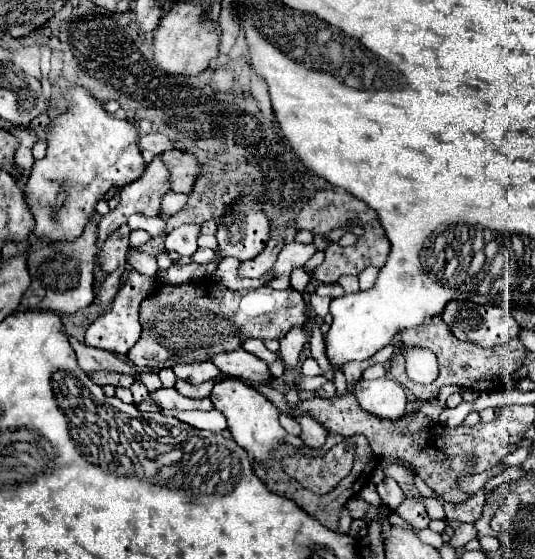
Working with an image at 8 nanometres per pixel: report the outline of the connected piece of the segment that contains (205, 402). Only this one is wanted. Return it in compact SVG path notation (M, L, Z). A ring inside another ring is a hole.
M161 388L151 398L167 412L179 412L179 410L211 410L213 404L209 398L185 398L175 388Z

